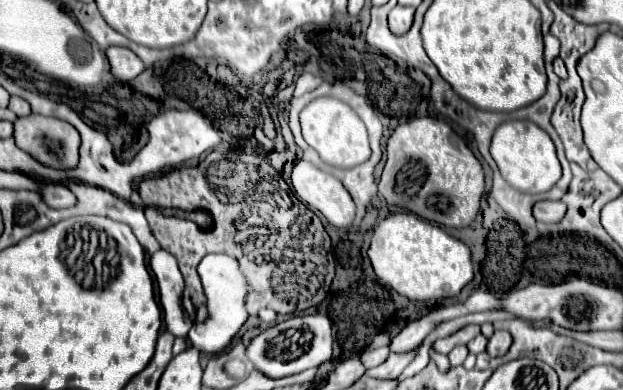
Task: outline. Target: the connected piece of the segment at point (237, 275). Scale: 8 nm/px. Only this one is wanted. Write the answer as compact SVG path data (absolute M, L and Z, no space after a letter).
M208 254L198 266L198 274L202 278L202 286L208 298L210 318L206 322L194 321L188 339L200 352L218 354L232 342L232 338L238 334L238 330L248 318L248 312L244 308L244 296L250 288L238 268L238 262L226 254Z

